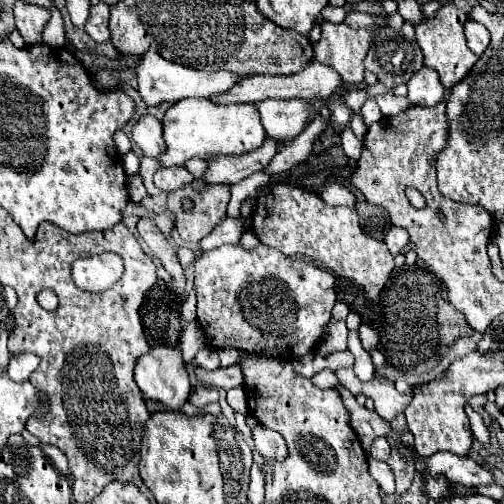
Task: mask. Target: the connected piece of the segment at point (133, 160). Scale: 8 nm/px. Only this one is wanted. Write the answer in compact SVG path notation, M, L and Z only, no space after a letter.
M129 151L125 157L123 157L123 163L125 163L125 173L127 175L135 175L139 171L139 163L141 159L137 155L133 155L133 151Z

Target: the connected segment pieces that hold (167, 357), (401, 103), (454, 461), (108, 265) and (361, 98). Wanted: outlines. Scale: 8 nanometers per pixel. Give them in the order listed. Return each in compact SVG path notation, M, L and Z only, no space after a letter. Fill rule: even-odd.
M155 347L147 355L139 357L135 367L135 381L143 391L145 399L159 401L169 411L181 411L181 407L187 403L191 393L191 383L189 383L189 375L187 375L181 351L171 347Z
M391 91L377 95L377 97L375 97L375 101L379 103L379 107L381 107L381 111L383 111L383 115L385 115L385 117L397 115L397 113L405 111L407 107L411 107L411 101L409 101L407 97L397 97L397 95L393 95Z
M433 453L425 459L425 469L431 477L443 475L449 483L459 483L465 487L479 487L493 483L493 475L475 463L471 457L461 457L455 453Z
M101 253L97 257L77 259L73 263L73 279L81 289L103 291L119 281L123 273L123 259L117 253Z
M351 89L351 91L345 91L343 93L343 101L349 109L353 111L361 111L361 105L365 103L367 99L367 91L365 89Z

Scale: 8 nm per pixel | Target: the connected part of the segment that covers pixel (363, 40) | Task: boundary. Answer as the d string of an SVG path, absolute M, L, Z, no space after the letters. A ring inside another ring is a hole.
M323 23L321 41L313 45L315 61L333 67L343 83L363 83L363 59L377 29L351 29L345 23Z

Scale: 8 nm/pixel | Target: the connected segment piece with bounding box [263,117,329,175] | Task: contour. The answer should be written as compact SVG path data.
M315 117L295 141L287 143L277 155L271 159L271 163L263 169L267 175L275 175L281 171L289 171L297 165L305 165L313 153L313 141L319 137L319 133L329 125L329 121L321 121L321 117Z

